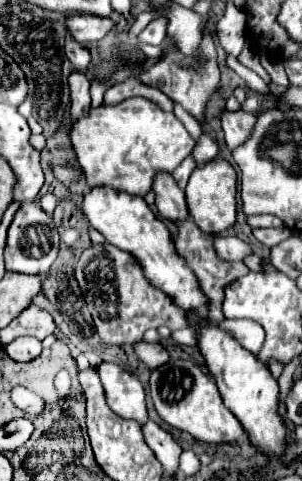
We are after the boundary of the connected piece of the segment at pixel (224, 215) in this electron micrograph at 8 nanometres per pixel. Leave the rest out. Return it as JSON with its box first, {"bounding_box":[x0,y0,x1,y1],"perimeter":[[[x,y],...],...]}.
{"bounding_box":[185,158,237,234],"perimeter":[[[215,158],[211,162],[195,168],[195,172],[191,174],[189,184],[185,188],[185,196],[187,196],[189,214],[199,228],[203,228],[205,232],[217,234],[217,232],[223,232],[235,224],[235,206],[237,206],[235,182],[237,182],[235,168],[223,158]]]}

